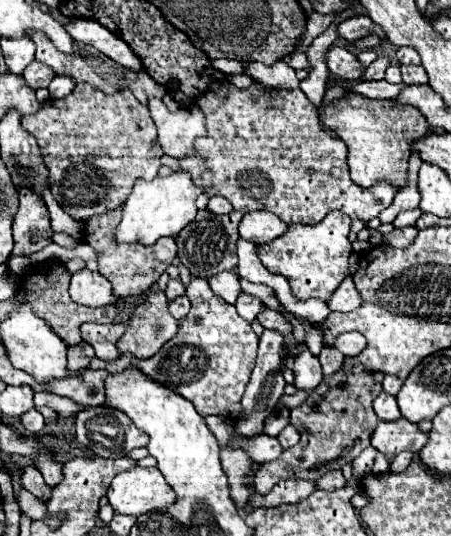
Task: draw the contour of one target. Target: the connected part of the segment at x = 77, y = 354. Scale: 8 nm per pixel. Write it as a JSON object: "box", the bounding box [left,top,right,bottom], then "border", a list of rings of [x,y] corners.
{"box":[66,341,94,371],"border":[[[82,341],[82,343],[74,345],[74,347],[68,347],[68,365],[66,365],[66,369],[68,371],[86,369],[92,357],[94,357],[94,349],[86,341]]]}

